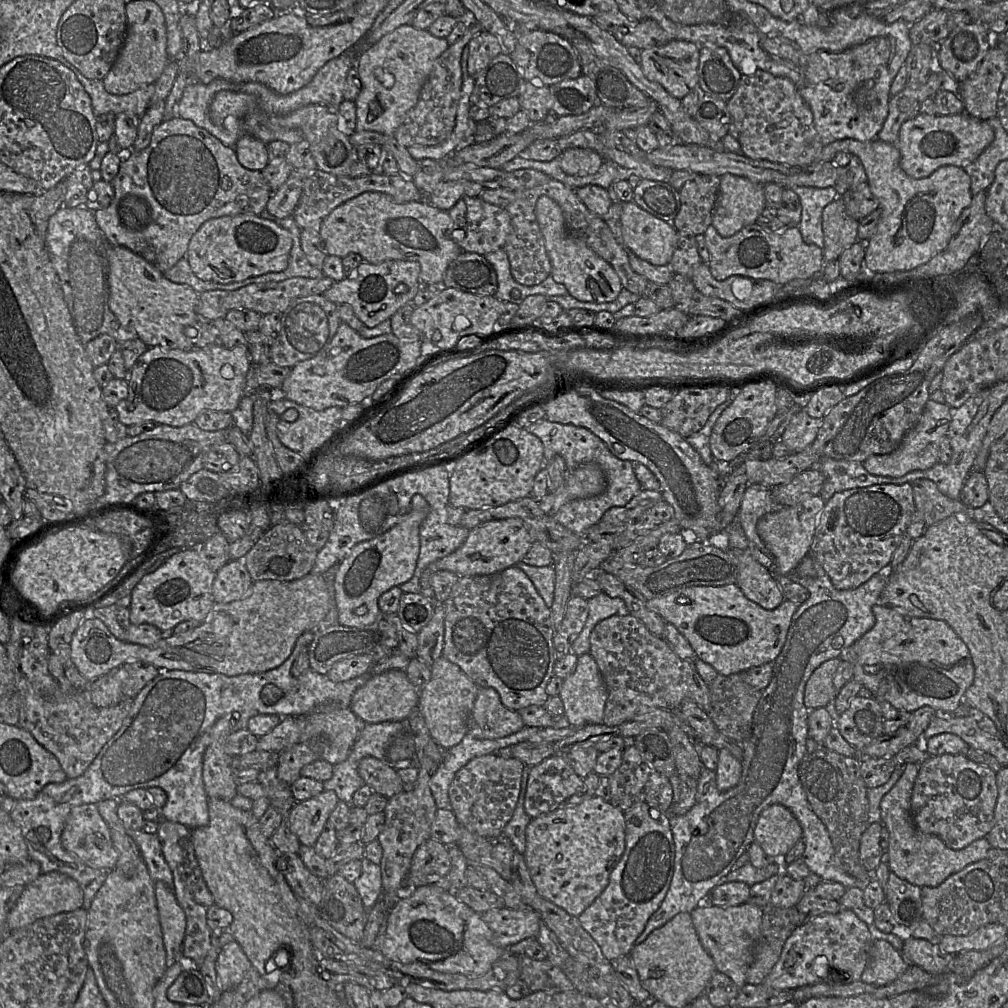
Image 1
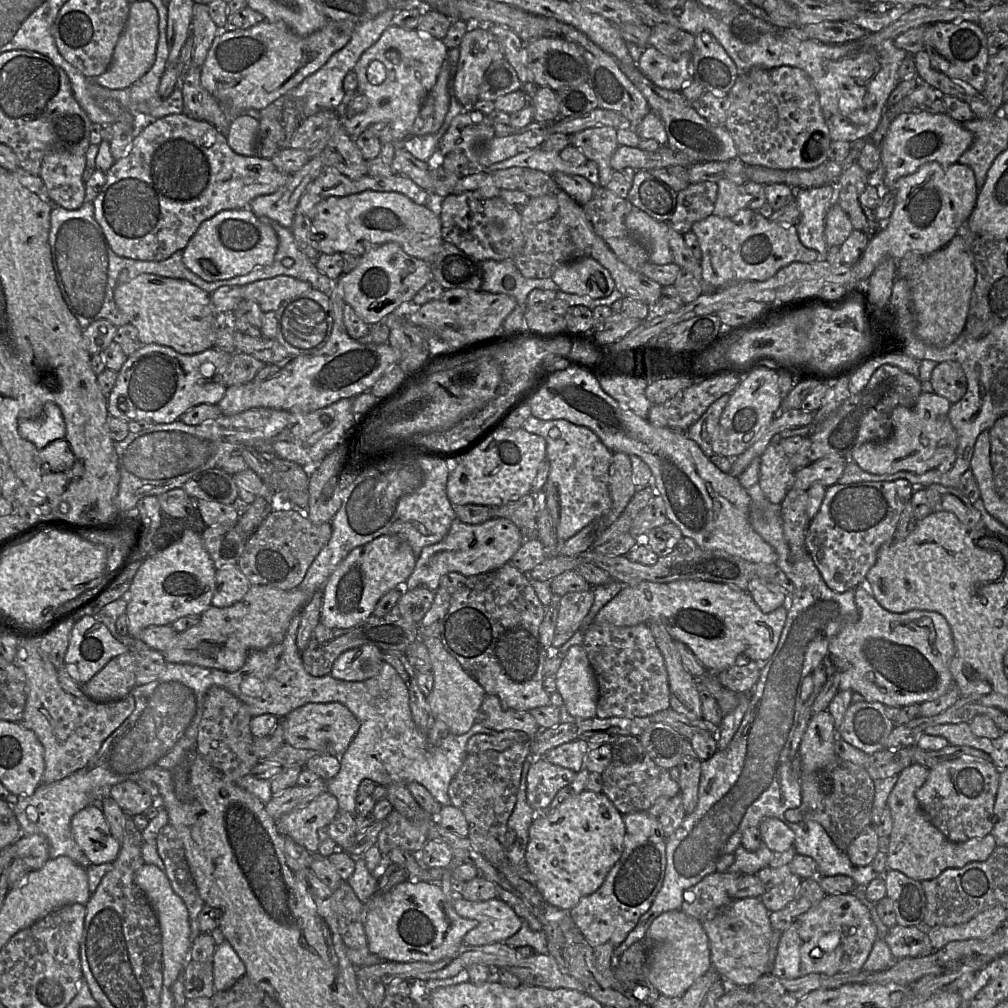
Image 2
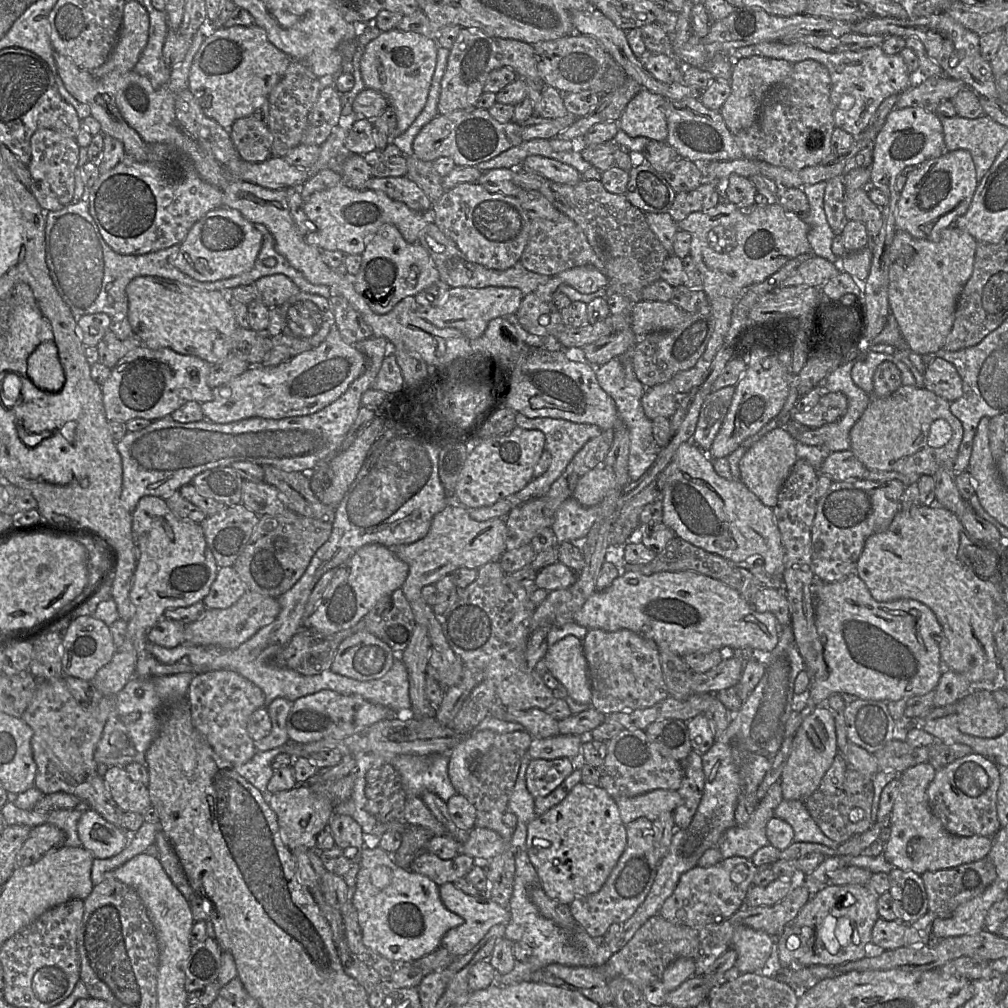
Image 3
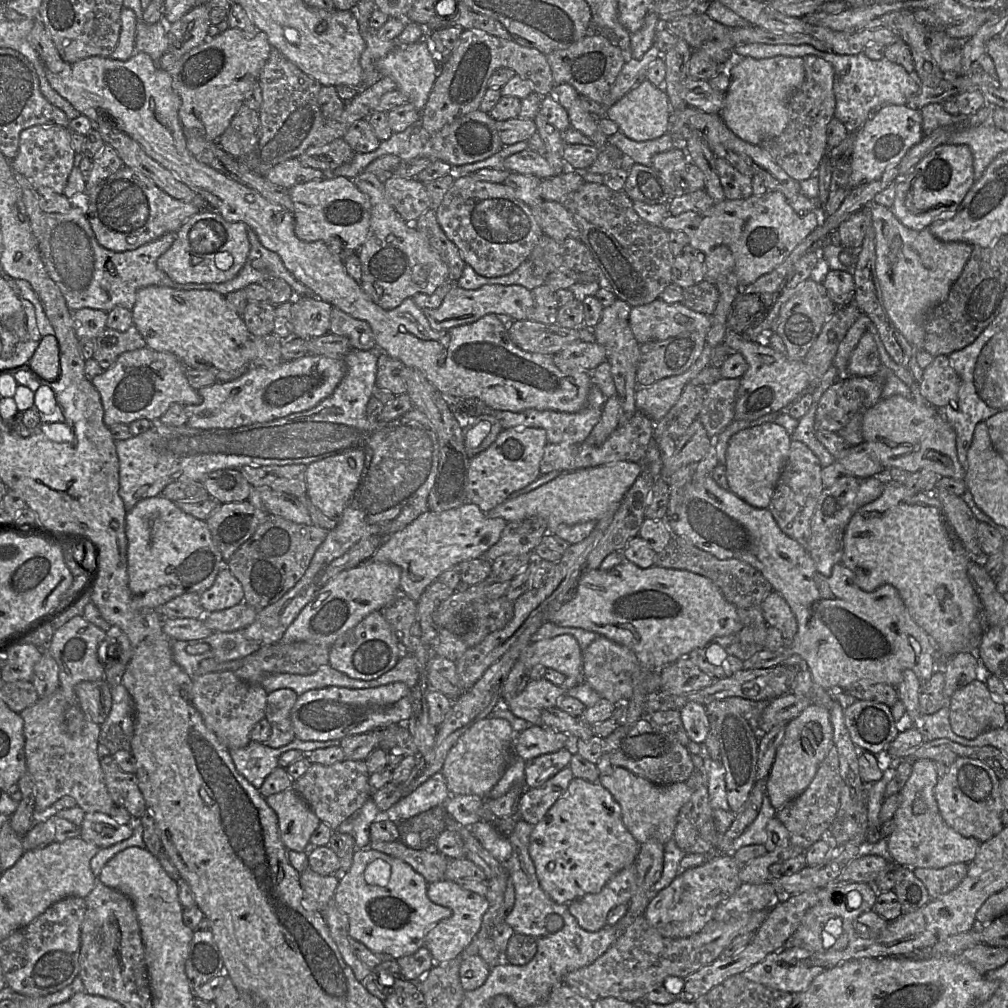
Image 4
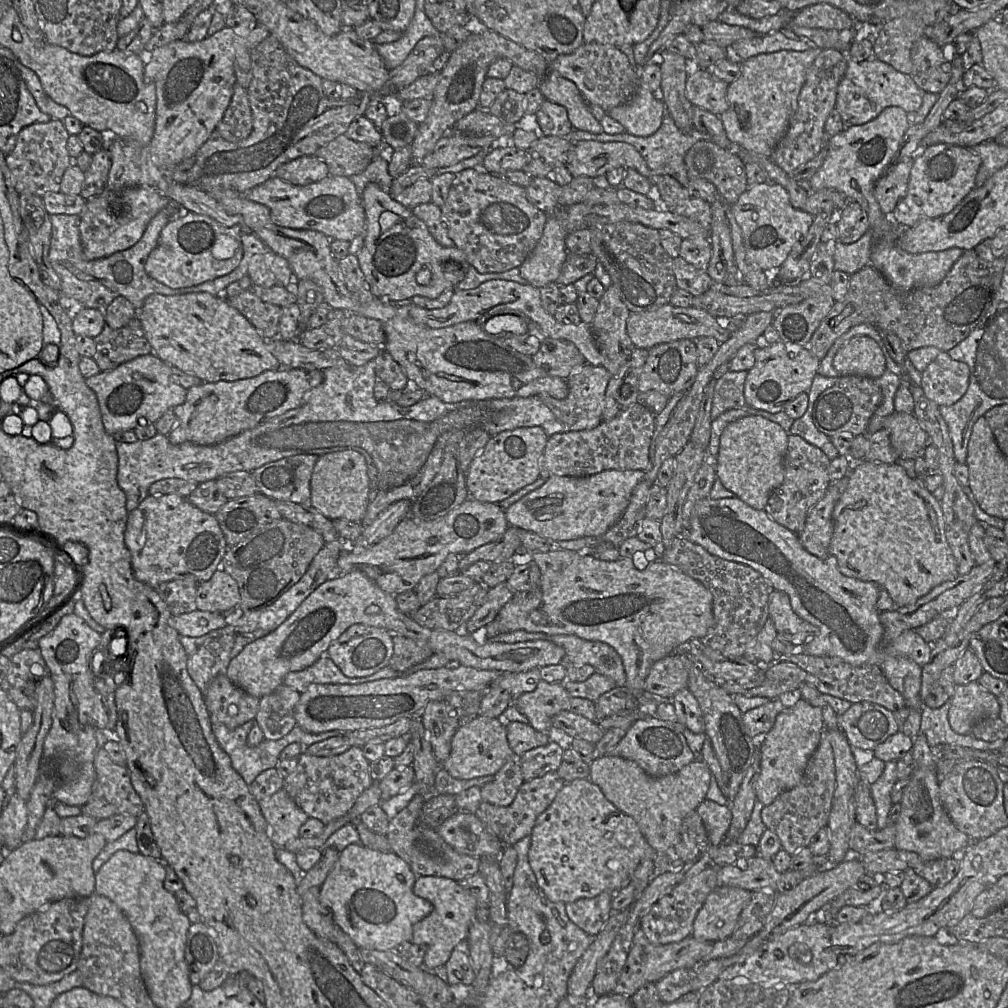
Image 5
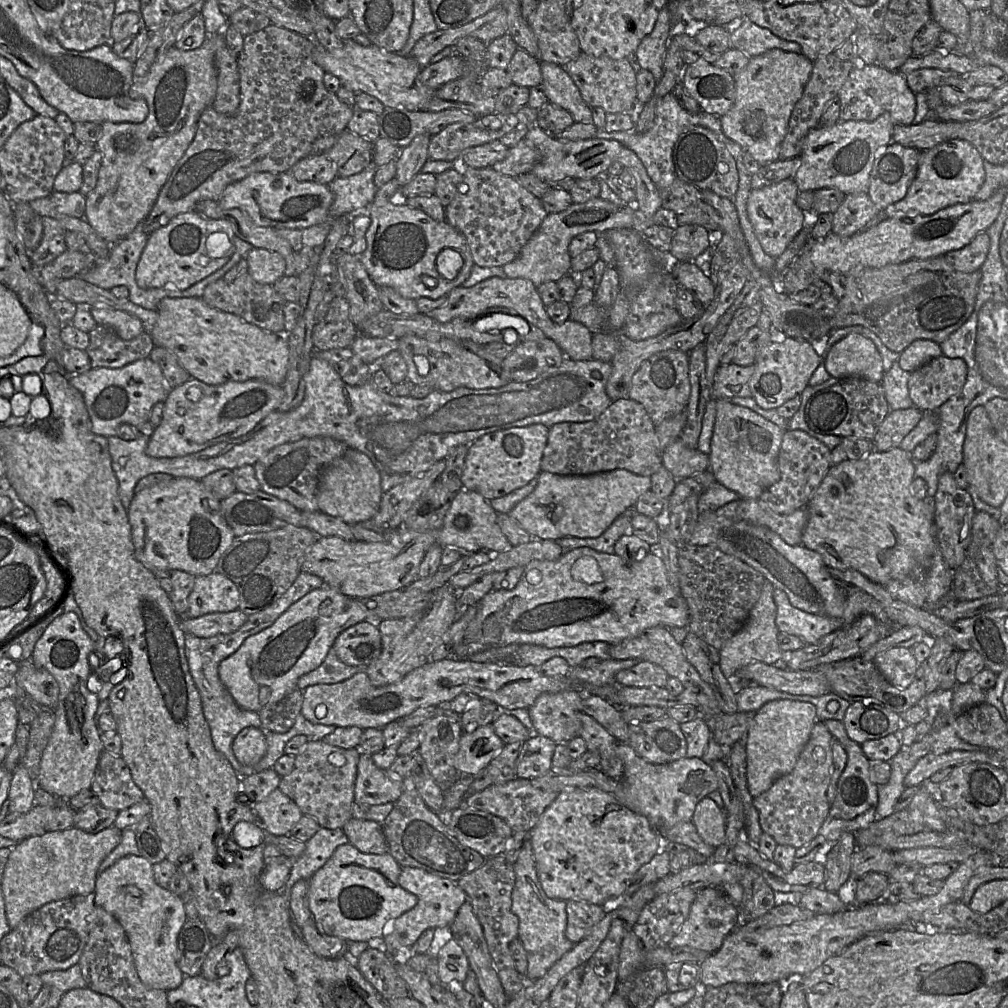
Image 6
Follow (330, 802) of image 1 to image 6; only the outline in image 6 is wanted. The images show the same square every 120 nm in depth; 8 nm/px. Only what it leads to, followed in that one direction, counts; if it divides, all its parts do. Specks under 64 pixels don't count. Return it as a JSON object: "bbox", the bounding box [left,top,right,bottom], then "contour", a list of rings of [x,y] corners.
{"bbox":[252,788,303,836],"contour":[[[278,788],[264,800],[252,804],[252,808],[264,829],[276,836],[287,836],[303,815],[297,805]]]}

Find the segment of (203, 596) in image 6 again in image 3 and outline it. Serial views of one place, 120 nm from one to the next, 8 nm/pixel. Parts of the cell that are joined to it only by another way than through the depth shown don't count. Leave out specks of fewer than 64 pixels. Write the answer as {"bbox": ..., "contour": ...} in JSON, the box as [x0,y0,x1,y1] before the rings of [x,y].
{"bbox":[202,566,247,609],"contour":[[[233,566],[220,567],[202,602],[207,609],[226,609],[234,605],[247,590],[247,585]]]}

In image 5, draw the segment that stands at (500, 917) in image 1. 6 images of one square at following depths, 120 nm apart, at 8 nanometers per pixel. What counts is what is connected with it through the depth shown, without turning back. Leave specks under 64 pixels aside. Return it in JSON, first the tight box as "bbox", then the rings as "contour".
{"bbox":[411,876,477,970],"contour":[[[417,876],[413,893],[433,905],[432,912],[413,925],[411,944],[426,944],[428,950],[423,965],[427,970],[444,966],[460,942],[467,942],[469,928],[476,919],[477,901],[456,880],[438,876]]]}

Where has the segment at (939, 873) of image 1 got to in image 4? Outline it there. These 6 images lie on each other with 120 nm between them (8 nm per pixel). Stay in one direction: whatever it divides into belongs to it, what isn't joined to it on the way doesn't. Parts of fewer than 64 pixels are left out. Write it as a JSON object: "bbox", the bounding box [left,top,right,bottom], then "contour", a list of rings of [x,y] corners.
{"bbox":[888,759,981,868],"contour":[[[918,759],[912,763],[912,772],[905,786],[902,788],[901,802],[894,815],[895,829],[888,838],[888,850],[896,865],[915,868],[943,868],[956,863],[971,862],[981,845],[974,837],[964,837],[953,830],[942,818],[935,798],[935,787],[939,776],[934,760]]]}

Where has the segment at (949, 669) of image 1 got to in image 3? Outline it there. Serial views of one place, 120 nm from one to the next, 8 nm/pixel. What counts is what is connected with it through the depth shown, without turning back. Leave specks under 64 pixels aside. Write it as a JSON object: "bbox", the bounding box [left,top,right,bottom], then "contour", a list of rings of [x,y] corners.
{"bbox":[806,573,944,707],"contour":[[[857,573],[832,583],[814,577],[812,593],[815,596],[815,625],[822,650],[815,657],[806,703],[818,707],[834,694],[850,694],[861,700],[883,701],[887,705],[889,701],[907,700],[935,691],[944,669],[939,650],[942,627],[928,606],[913,599],[878,602]]]}

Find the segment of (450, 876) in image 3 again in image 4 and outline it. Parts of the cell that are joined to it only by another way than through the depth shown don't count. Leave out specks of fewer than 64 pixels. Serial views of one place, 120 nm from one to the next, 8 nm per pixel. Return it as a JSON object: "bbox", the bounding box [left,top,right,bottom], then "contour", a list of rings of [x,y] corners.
{"bbox":[369,840,448,883],"contour":[[[399,840],[393,842],[371,841],[369,848],[398,858],[422,875],[428,883],[445,879],[448,858],[432,849],[412,849]]]}

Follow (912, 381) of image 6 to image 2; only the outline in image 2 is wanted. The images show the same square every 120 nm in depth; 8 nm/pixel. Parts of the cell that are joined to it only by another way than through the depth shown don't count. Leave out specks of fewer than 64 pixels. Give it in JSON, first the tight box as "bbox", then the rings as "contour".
{"bbox":[930,361,967,404],"contour":[[[956,361],[937,363],[930,377],[934,393],[946,398],[951,404],[959,401],[967,390],[967,379]]]}

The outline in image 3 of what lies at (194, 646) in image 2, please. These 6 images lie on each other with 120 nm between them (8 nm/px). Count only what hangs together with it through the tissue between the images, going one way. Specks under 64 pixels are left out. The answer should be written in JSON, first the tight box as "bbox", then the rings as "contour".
{"bbox":[185,590,280,649],"contour":[[[251,590],[231,607],[226,609],[207,609],[195,622],[185,625],[185,643],[192,645],[215,645],[235,649],[251,638],[257,631],[275,620],[280,611],[277,598]]]}

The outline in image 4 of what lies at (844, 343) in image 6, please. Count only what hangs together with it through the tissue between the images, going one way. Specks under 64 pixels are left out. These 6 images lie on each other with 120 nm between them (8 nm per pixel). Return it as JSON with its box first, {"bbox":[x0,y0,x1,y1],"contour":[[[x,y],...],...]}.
{"bbox":[848,333,881,377],"contour":[[[864,333],[848,360],[851,376],[871,377],[880,369],[881,361],[871,333]]]}

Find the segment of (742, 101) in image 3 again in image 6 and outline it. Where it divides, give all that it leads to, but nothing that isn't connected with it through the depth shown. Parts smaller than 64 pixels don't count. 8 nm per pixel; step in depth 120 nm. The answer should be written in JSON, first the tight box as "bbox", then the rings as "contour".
{"bbox":[720,49,813,165],"contour":[[[773,49],[766,53],[763,53],[761,55],[758,55],[756,57],[750,58],[750,61],[748,65],[738,74],[733,75],[735,78],[735,86],[736,86],[736,94],[735,94],[735,100],[732,108],[723,116],[720,117],[720,122],[722,125],[722,129],[724,134],[730,138],[731,140],[738,143],[744,151],[748,151],[751,156],[760,164],[765,165],[768,163],[774,163],[775,161],[780,159],[780,147],[782,144],[782,141],[786,135],[789,119],[791,116],[791,113],[797,103],[797,101],[801,98],[803,94],[803,90],[805,85],[807,84],[811,72],[813,69],[813,63],[811,60],[809,60],[807,57],[805,57],[801,53],[793,53],[793,52],[786,52],[780,49]]]}

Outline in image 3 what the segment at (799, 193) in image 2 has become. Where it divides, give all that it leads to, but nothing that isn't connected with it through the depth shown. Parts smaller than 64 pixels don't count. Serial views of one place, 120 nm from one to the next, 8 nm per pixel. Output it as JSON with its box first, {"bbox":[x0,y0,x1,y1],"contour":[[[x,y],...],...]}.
{"bbox":[802,182,840,265],"contour":[[[819,182],[802,188],[810,208],[809,215],[804,220],[809,226],[807,240],[815,256],[839,265],[840,258],[831,249],[834,232],[827,222],[823,207],[825,187],[826,182]]]}

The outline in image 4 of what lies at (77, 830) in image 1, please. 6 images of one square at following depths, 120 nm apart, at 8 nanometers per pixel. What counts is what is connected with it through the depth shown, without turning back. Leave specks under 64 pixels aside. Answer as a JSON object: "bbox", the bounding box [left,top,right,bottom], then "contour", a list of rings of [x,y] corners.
{"bbox":[80,813,132,848],"contour":[[[85,813],[80,827],[80,837],[100,848],[108,848],[131,837],[132,824],[120,824],[108,814]]]}

